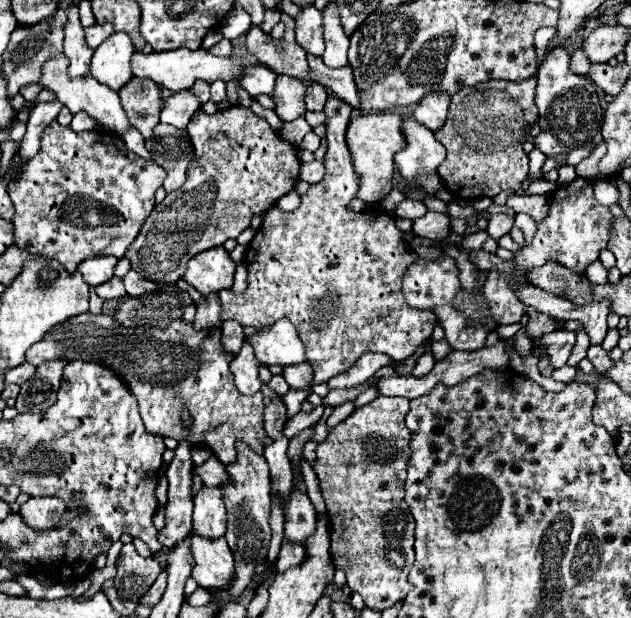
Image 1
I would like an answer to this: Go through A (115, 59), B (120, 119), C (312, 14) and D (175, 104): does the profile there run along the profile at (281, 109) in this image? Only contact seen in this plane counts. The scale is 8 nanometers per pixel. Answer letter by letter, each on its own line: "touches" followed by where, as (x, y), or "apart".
A: apart
B: apart
C: apart
D: apart

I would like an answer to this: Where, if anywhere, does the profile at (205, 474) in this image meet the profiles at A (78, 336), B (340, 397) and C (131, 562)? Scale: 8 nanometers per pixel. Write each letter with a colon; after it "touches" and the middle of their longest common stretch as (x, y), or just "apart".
A: touches (219, 459)
B: apart
C: apart

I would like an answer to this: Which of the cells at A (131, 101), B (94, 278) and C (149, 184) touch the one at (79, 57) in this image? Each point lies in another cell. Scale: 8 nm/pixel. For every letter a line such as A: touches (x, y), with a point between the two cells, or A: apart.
A: apart
B: apart
C: apart

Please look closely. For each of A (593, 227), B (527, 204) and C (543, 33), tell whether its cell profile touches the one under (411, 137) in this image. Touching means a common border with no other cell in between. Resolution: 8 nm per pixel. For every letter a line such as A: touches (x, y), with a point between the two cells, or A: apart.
A: apart
B: apart
C: apart

